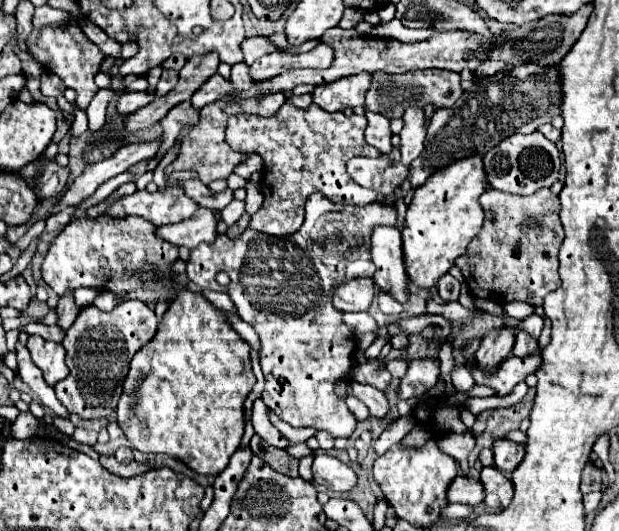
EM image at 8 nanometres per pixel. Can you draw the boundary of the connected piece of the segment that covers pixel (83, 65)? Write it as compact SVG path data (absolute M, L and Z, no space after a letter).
M69 24L69 26L65 26L65 28L67 28L67 30L53 30L51 26L43 28L43 30L41 30L41 36L39 36L39 40L37 40L37 44L29 46L27 52L29 52L35 60L39 60L49 72L57 74L57 76L65 82L67 88L75 90L75 92L77 92L75 102L77 102L79 108L85 110L85 108L89 106L91 98L93 98L93 96L97 94L97 90L99 90L97 84L93 82L93 78L95 78L95 74L99 72L99 66L101 66L101 62L105 60L105 54L103 54L93 42L87 40L87 36L81 32L81 28L79 28L77 24Z

